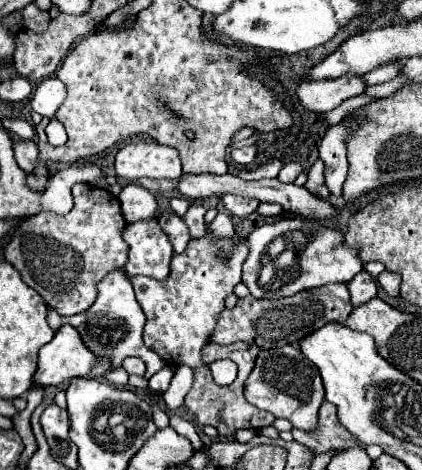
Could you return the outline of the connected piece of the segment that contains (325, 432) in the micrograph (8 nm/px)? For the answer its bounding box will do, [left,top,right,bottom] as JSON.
[293,400,357,454]

